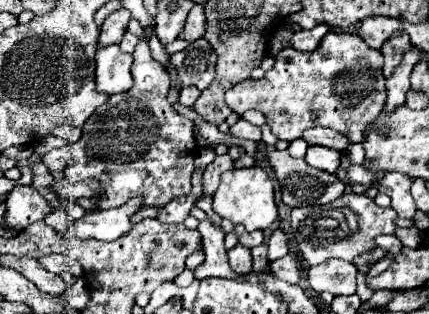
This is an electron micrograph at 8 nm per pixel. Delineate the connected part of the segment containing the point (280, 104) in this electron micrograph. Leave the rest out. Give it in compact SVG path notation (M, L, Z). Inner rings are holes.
M330 31L320 41L320 45L314 51L310 51L310 53L300 53L296 49L284 47L276 55L274 67L270 71L266 71L266 75L260 81L246 79L246 81L238 83L236 87L228 89L226 103L238 115L242 115L248 109L262 111L266 115L266 123L270 125L272 133L278 139L288 141L288 143L294 141L294 139L298 139L300 133L306 131L308 127L318 127L318 125L340 131L342 135L350 137L352 143L362 143L364 129L384 109L384 101L386 101L386 85L384 83L386 83L386 79L384 79L382 67L384 67L384 57L382 57L382 53L378 49L368 47L354 33L336 33L336 31Z

